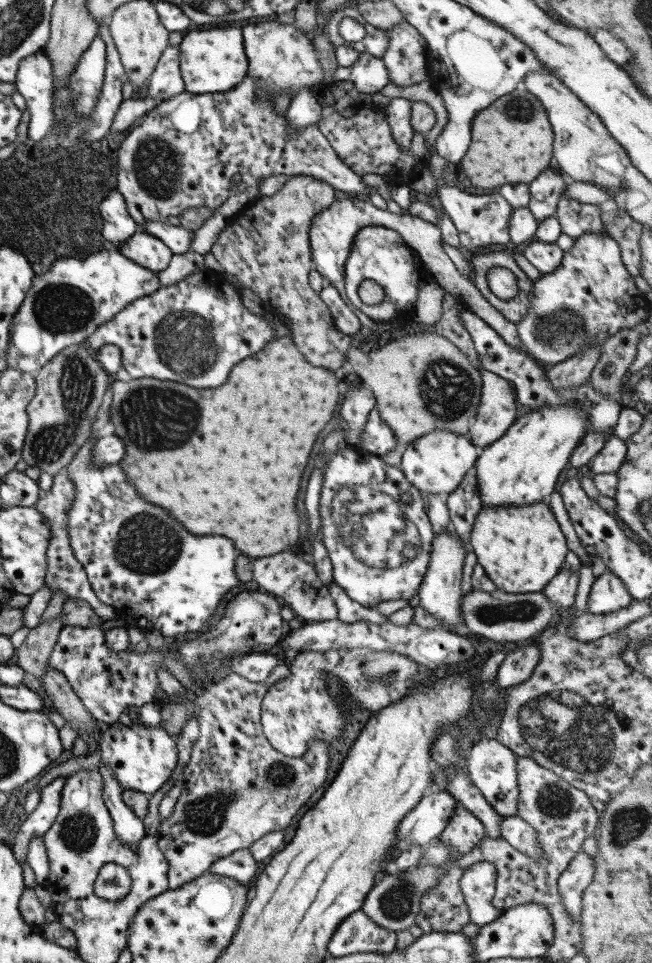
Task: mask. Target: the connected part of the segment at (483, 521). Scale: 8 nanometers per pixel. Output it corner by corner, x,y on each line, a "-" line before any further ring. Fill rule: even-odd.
546,501
527,505
482,506
475,518
470,550
485,576
507,594
539,592
559,572
567,552
565,537

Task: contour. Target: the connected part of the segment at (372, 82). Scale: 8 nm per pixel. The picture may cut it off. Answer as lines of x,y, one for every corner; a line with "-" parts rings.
359,53
359,58
351,66
338,66
331,72
333,82
349,80
352,82
353,92
377,93
389,84
387,68
382,58
375,58
371,54

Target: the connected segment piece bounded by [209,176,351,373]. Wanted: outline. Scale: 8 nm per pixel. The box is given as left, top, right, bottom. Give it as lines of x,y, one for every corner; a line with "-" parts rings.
311,176
288,177
287,182
271,196
256,202
245,202
247,208
243,206
243,212
240,210
239,216
231,216
231,219
227,220
227,226
219,229
218,238
212,243
209,251
221,265
222,274
232,276
239,286
254,292
261,299
262,308
270,310
277,317
287,318
284,324
291,332
291,342
305,356
305,360
331,373
338,368
347,367
345,352
351,347
351,335
343,334
335,327
327,306
309,286
308,274
313,270
313,265
310,261
308,231
311,219
334,201
333,190
327,182

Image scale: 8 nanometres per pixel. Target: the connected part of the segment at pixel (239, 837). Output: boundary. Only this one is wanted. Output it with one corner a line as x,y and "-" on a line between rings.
277,665
271,674
258,683
245,680
238,674
226,672
217,680
207,683
192,698
197,707
198,738
191,748
189,759
183,769
183,786
173,811
161,821
156,831
156,848
167,862
167,886
175,890
186,882
203,875
218,859
233,852
248,849
250,844
269,832
289,826
297,810
309,797
326,783
328,748
320,741
310,740
307,751
299,757
290,758
276,752
267,743
260,726
260,704
265,691
275,681
289,675
287,665

